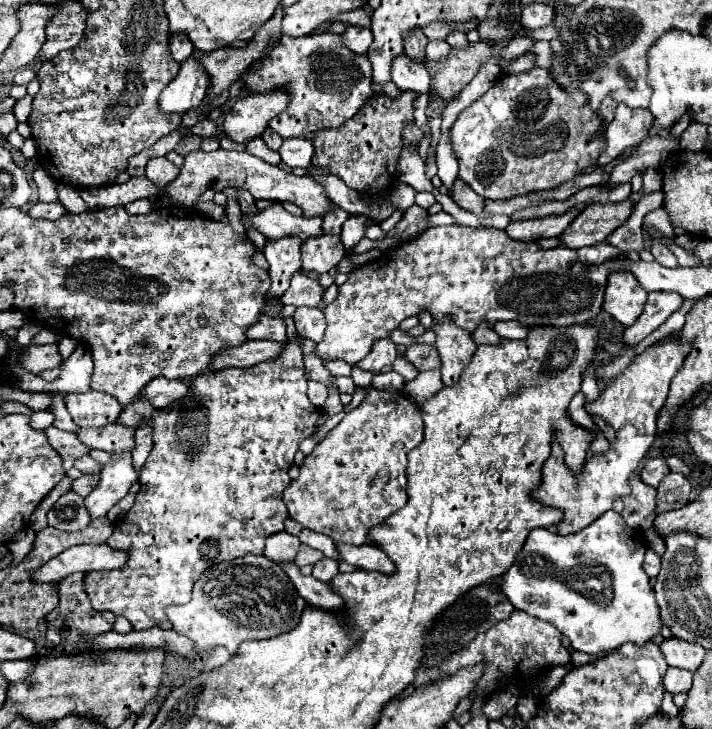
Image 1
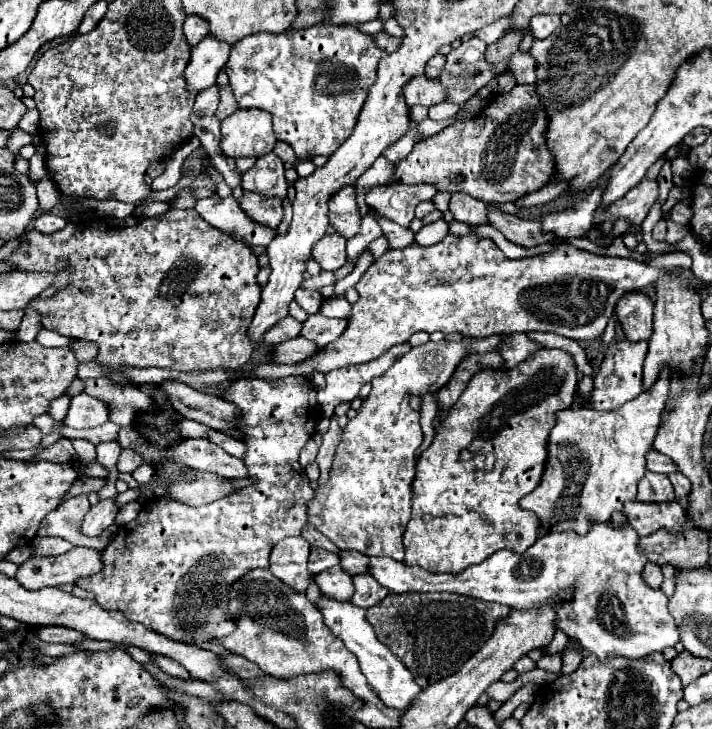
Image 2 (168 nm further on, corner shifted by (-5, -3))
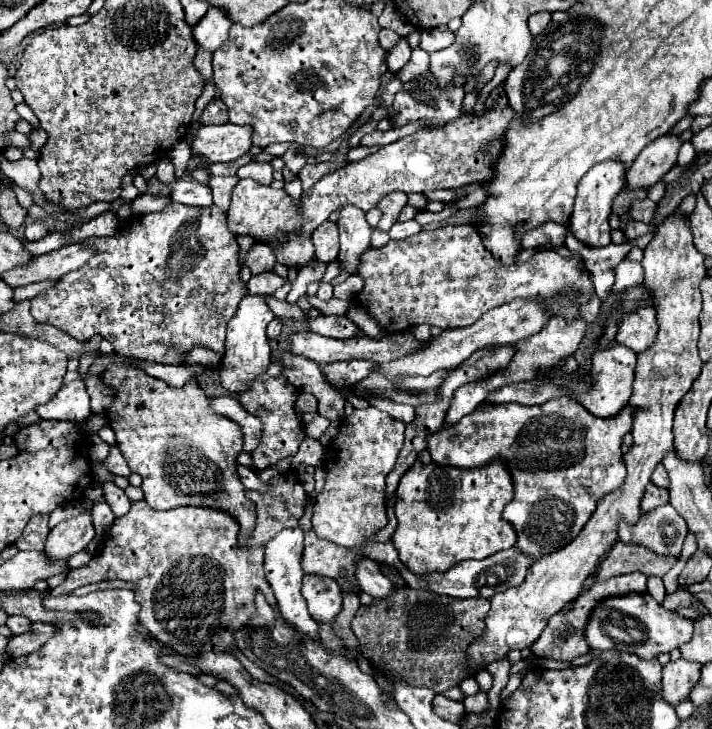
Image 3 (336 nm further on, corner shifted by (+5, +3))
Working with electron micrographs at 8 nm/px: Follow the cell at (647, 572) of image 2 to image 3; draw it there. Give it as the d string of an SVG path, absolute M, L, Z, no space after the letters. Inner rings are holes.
M626 573L626 575L618 575L618 577L612 577L612 579L606 579L606 581L598 581L594 583L588 591L582 591L580 597L576 599L574 603L574 609L568 611L568 613L556 613L548 619L548 625L546 629L542 631L542 635L538 637L538 641L532 645L532 653L536 657L544 657L544 659L556 659L556 661L572 661L574 657L580 657L580 655L586 655L590 653L590 647L586 645L584 637L582 637L582 629L584 629L584 623L592 611L592 607L604 599L604 597L612 597L612 595L626 595L630 591L636 591L636 593L644 593L646 591L646 577L644 573Z

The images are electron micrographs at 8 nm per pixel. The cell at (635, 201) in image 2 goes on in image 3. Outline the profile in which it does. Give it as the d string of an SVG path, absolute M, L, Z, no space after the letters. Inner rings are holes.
M662 135L658 141L652 141L646 149L642 149L628 169L626 187L648 189L650 185L658 183L676 165L676 153L680 145L682 141L676 135Z

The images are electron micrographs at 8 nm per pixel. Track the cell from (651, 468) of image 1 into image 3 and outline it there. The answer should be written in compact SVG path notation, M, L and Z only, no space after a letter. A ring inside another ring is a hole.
M648 483L644 497L640 501L640 509L650 511L650 509L664 505L664 503L668 503L668 489L662 489L662 487L656 487L654 483Z

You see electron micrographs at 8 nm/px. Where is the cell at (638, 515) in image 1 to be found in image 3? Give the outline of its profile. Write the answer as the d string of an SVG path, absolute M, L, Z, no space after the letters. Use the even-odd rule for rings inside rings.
M662 505L650 513L642 513L634 525L618 525L622 541L644 545L660 555L680 555L686 539L686 521L674 511L674 507Z

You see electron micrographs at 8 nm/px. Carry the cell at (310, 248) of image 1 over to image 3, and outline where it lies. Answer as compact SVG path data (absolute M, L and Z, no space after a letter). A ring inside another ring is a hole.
M324 221L314 233L312 243L316 249L316 259L330 263L338 257L338 227L332 221Z

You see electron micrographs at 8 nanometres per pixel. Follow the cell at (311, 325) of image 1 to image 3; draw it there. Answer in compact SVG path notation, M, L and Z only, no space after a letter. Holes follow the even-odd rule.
M318 315L314 319L306 319L308 331L314 331L324 337L334 337L334 339L348 339L354 337L358 327L348 319L348 317L336 317L336 315Z

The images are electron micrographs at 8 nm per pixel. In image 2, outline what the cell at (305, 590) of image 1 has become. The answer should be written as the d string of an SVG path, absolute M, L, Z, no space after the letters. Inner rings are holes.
M324 595L320 597L318 609L324 615L324 623L330 627L330 631L334 635L338 635L344 641L344 645L358 657L360 667L368 679L368 685L376 691L376 695L382 699L382 703L386 707L400 709L400 711L410 709L414 697L422 691L422 687L414 681L414 675L404 667L404 663L400 663L400 659L376 639L370 623L364 617L366 611L352 603L336 603L336 601L324 599Z

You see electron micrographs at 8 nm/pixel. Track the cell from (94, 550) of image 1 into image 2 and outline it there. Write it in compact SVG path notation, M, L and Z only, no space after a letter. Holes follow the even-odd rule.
M72 547L58 557L30 557L16 573L20 585L28 591L74 583L80 577L100 571L100 553L88 547Z

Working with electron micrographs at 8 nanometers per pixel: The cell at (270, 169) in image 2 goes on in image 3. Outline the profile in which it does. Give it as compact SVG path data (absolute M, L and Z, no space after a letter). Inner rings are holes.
M250 161L250 163L246 163L244 167L240 167L236 175L238 175L240 179L250 177L250 179L260 181L260 183L264 183L264 185L270 185L270 183L272 183L272 173L274 173L274 169L272 169L270 163L266 163L266 161Z

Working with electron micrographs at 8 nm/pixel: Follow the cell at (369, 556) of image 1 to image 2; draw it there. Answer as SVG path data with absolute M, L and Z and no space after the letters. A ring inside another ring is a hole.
M596 523L590 527L588 535L576 535L572 531L566 533L552 533L540 537L528 551L514 553L502 549L490 555L486 561L478 565L470 565L464 571L450 575L450 573L430 573L420 567L410 567L400 561L384 559L384 557L370 557L370 575L388 591L392 593L408 593L408 591L422 591L422 593L458 593L468 595L480 601L502 603L512 609L534 609L548 601L548 597L556 595L554 591L574 587L576 595L572 601L560 605L556 625L562 629L570 639L576 639L586 653L594 655L624 655L628 659L642 659L654 651L664 651L666 647L674 647L680 641L678 627L668 613L668 597L660 589L648 589L642 579L644 569L644 555L638 553L636 547L636 531L630 525L622 529L614 529L608 523Z

